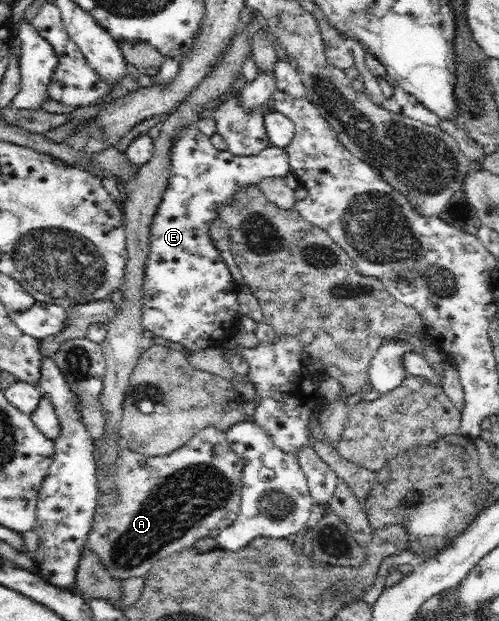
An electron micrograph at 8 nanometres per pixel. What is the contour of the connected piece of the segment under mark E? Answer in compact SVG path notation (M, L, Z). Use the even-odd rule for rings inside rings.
M196 125L183 127L171 145L169 183L150 227L150 248L145 266L143 284L142 323L146 330L170 342L201 351L207 347L226 347L240 330L238 294L239 282L235 281L221 258L221 252L209 236L209 225L219 218L217 209L231 203L239 189L245 185L258 185L266 177L284 177L290 171L287 150L273 145L252 156L233 155L229 150L219 151Z

